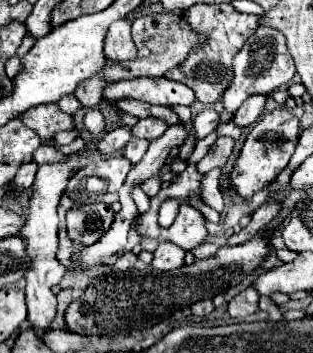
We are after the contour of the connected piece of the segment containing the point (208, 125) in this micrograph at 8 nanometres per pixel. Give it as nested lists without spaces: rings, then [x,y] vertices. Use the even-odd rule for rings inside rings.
[[[212,108],[202,110],[196,118],[194,118],[194,130],[198,138],[206,138],[212,130],[216,130],[220,124],[220,114]]]

